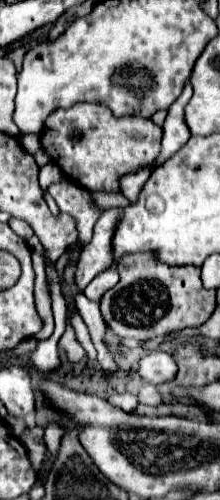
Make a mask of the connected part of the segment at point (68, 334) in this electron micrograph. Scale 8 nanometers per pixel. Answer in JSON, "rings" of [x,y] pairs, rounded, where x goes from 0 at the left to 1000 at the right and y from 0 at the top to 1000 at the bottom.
{"rings":[[[305,648],[295,668],[286,668],[277,684],[268,684],[268,696],[286,696],[286,700],[305,704],[305,712],[314,712],[314,720],[341,724],[341,728],[368,724],[368,720],[386,716],[386,700],[377,700],[377,692],[350,684],[350,676],[341,676],[341,660],[323,656],[323,648]]]}

